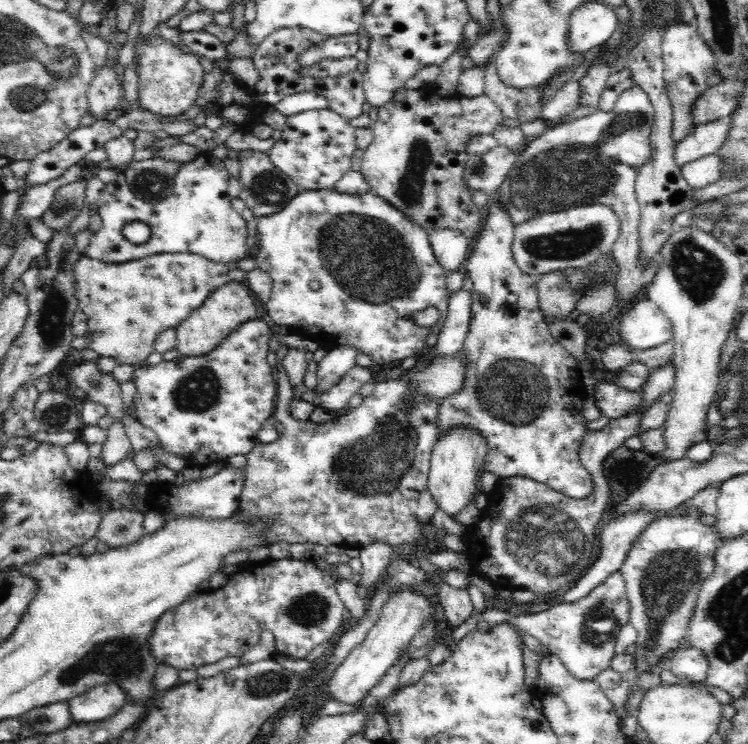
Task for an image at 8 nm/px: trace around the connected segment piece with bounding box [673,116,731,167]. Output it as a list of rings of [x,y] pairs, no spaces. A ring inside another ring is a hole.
[[[722,117],[706,124],[696,124],[682,142],[674,148],[674,159],[678,167],[685,166],[704,156],[712,156],[730,138],[731,118]]]

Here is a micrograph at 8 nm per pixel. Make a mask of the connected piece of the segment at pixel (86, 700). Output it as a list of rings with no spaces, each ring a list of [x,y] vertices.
[[[116,685],[96,686],[68,702],[72,723],[102,722],[127,704],[127,695]]]

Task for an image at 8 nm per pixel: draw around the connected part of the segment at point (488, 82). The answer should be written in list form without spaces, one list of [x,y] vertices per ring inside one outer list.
[[[494,54],[486,58],[484,64],[484,92],[498,106],[505,118],[532,122],[541,118],[540,96],[544,87],[537,89],[518,90],[502,84],[494,61]]]

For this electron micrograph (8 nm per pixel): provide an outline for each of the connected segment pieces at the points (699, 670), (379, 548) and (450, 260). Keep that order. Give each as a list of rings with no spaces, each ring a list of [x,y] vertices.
[[[692,647],[678,652],[668,669],[674,675],[682,677],[688,684],[697,686],[705,681],[709,663],[704,653]]]
[[[383,540],[374,541],[359,549],[359,558],[363,564],[359,584],[373,589],[373,585],[383,577],[385,568],[394,559],[392,545]]]
[[[448,228],[434,230],[429,233],[428,238],[432,253],[440,267],[445,270],[445,274],[449,276],[453,272],[458,272],[458,268],[467,261],[468,246],[471,246],[472,242],[468,241],[460,231]]]

